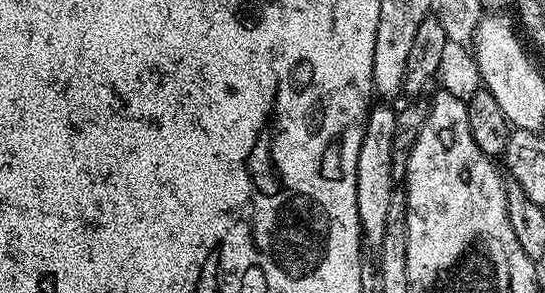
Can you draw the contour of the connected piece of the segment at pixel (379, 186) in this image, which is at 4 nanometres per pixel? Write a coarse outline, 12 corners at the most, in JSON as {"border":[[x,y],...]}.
{"border":[[378,102],[356,158],[356,210],[377,250],[396,190],[397,111]]}

